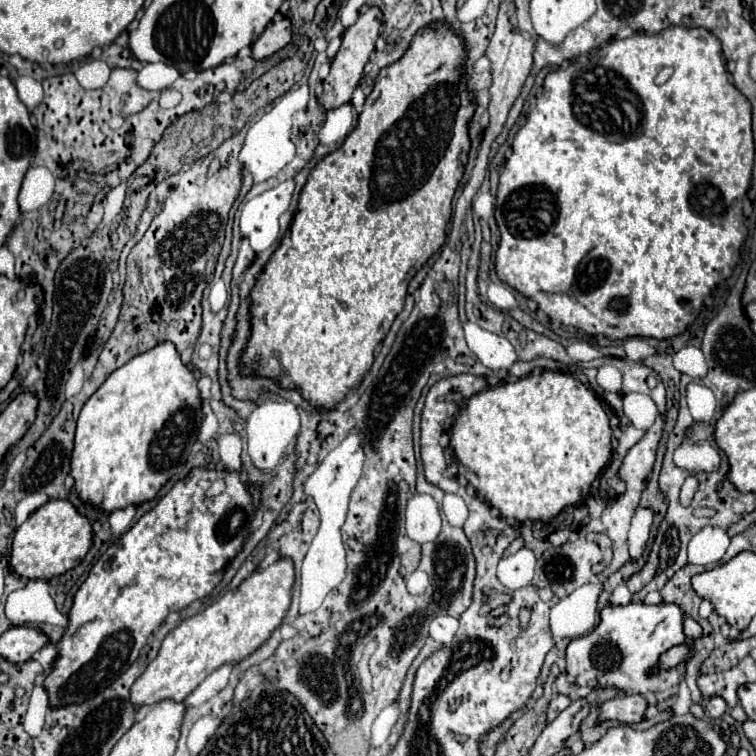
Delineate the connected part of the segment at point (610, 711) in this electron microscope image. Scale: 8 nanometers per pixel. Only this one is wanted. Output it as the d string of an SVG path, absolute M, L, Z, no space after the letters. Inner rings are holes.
M618 695L600 705L598 723L602 721L618 721L626 725L640 723L644 719L646 705L648 703L642 695Z

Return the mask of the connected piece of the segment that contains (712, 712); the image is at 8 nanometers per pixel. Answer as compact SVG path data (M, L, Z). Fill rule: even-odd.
M710 697L710 699L706 699L706 703L704 703L704 713L706 713L706 717L718 719L718 717L724 715L724 711L726 711L724 699L720 699L720 697Z

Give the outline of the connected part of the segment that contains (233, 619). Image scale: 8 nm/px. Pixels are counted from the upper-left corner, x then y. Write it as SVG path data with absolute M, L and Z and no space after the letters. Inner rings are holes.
M284 557L266 569L256 569L240 583L238 589L228 591L208 609L184 619L174 631L166 635L158 657L132 685L132 703L148 705L162 699L182 701L220 665L242 661L254 653L286 617L292 599L292 585L294 563L292 559Z

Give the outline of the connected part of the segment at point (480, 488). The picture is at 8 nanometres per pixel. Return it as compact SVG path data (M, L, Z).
M544 371L540 375L528 375L524 379L518 379L514 383L504 383L500 387L490 387L482 393L476 393L468 399L466 407L458 413L458 417L454 419L454 425L452 425L452 437L450 437L450 445L456 453L456 459L460 461L460 465L464 469L468 469L466 477L468 481L476 487L476 491L480 495L484 495L484 499L494 505L496 509L500 509L502 517L510 517L510 519L516 519L516 521L526 521L526 519L532 519L532 521L550 521L554 519L556 515L562 513L564 507L578 507L590 493L592 489L592 483L602 475L602 471L606 469L610 457L612 457L612 429L610 429L610 421L608 421L608 415L604 413L604 407L602 403L598 401L598 397L578 379L574 379L572 375L568 373L560 373L560 371Z

